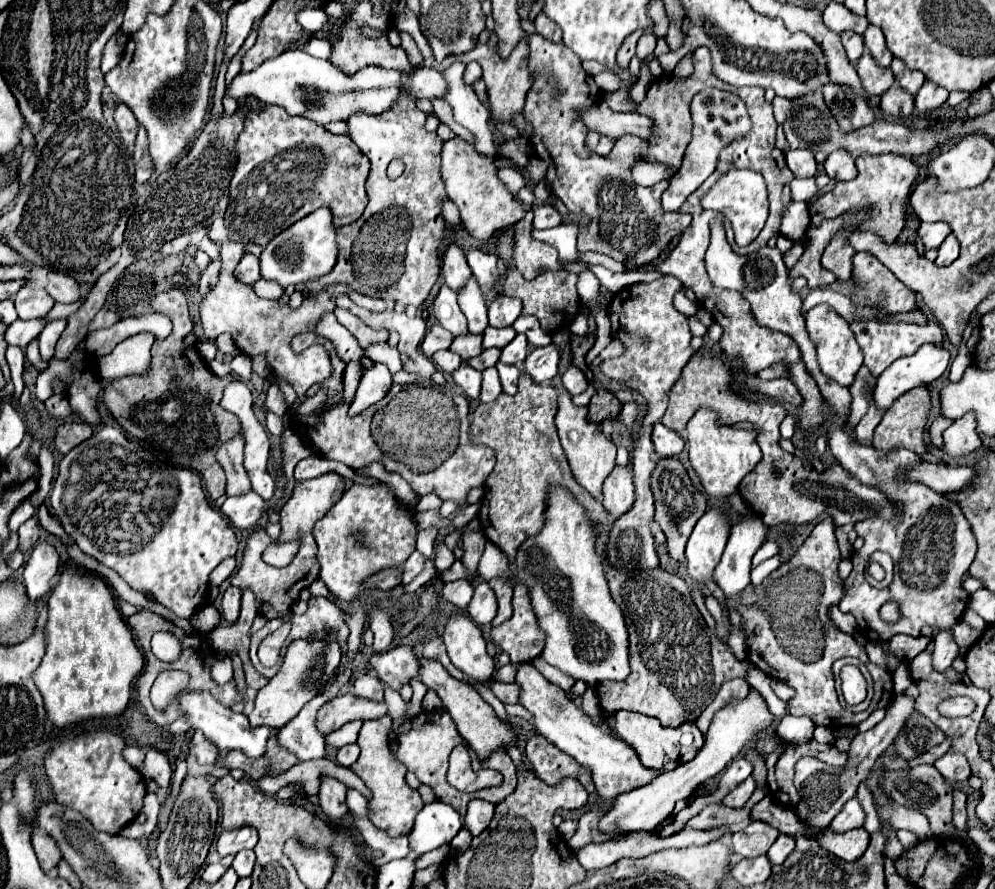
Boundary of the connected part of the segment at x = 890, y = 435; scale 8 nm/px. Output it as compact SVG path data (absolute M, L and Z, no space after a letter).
M915 388L903 394L891 410L885 412L883 420L875 428L873 446L879 452L895 448L907 448L917 454L927 452L923 430L927 428L927 416L931 410L929 390Z

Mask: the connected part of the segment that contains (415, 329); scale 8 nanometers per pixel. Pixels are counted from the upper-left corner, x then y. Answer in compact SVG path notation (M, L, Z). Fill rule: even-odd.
M339 294L335 298L335 304L339 308L349 310L351 314L359 316L367 326L371 328L387 328L387 330L397 330L401 340L397 344L399 352L401 352L401 362L403 368L421 376L421 378L431 378L431 374L437 370L435 364L431 362L431 358L427 358L421 352L421 342L427 330L427 324L423 318L407 318L405 314L395 314L395 312L369 312L363 308L357 308L357 304L353 304L349 300L349 296Z

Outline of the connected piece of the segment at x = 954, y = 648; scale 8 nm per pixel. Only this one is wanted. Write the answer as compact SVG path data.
M951 628L949 630L937 630L935 636L933 636L933 642L935 642L935 650L933 650L933 666L935 670L943 672L951 666L951 662L955 660L957 652L959 652L959 646L955 644L953 640L953 632Z

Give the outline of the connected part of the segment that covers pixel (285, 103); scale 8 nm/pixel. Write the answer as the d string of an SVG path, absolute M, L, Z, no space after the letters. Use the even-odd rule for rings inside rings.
M283 52L277 58L269 58L261 66L251 72L239 72L237 76L243 78L235 76L231 84L227 84L225 96L235 98L237 102L247 96L255 96L265 104L285 108L291 116L305 116L317 124L343 120L355 110L363 110L367 114L381 114L395 104L403 88L407 88L415 98L427 100L443 98L447 90L443 72L435 68L415 68L411 76L405 76L397 70L367 66L347 78L339 68L329 64L329 60L319 60L305 52Z

